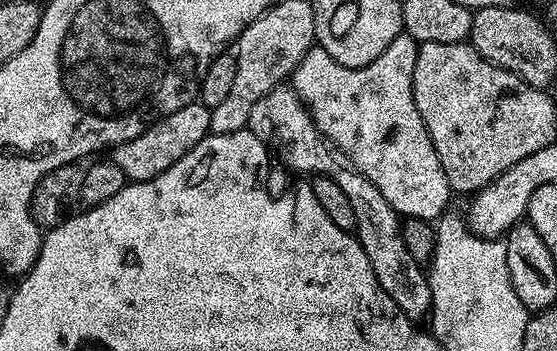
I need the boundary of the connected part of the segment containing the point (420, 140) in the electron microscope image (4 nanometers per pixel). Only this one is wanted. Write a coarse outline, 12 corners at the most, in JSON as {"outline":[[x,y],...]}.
{"outline":[[420,42],[373,63],[312,47],[289,78],[400,218],[453,200],[413,99]]}

